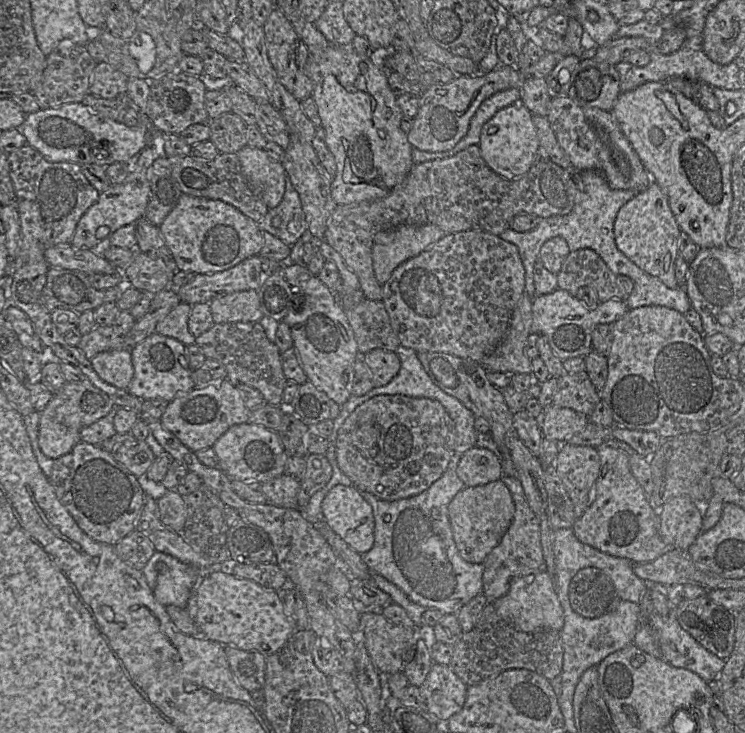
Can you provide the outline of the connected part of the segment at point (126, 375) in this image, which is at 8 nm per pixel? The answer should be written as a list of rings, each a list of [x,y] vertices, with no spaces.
[[[129,348],[100,352],[91,359],[91,364],[102,380],[120,389],[127,390],[134,376]]]

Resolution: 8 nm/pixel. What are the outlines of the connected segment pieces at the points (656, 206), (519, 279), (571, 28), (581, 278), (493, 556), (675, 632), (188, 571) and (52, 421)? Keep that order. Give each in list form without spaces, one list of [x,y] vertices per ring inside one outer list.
[[[651,183],[644,191],[622,206],[614,222],[614,238],[617,248],[646,273],[659,278],[671,289],[679,287],[675,278],[675,263],[679,255],[681,230],[669,207],[668,199],[657,183]]]
[[[487,231],[444,235],[420,254],[401,263],[382,285],[382,302],[400,345],[418,352],[443,352],[476,362],[504,339],[514,308],[525,293],[525,269],[518,248]]]
[[[572,16],[568,19],[563,45],[557,52],[546,52],[534,65],[526,68],[499,65],[483,75],[457,76],[449,83],[436,83],[419,97],[419,109],[413,118],[413,124],[407,135],[408,142],[414,147],[426,152],[441,152],[453,148],[467,133],[470,120],[481,105],[491,95],[510,88],[520,89],[529,78],[545,78],[564,57],[580,56],[583,52],[581,24]]]
[[[592,249],[570,251],[557,273],[558,288],[575,296],[582,286],[590,286],[597,292],[599,302],[610,299],[625,300],[623,287],[604,260]]]
[[[525,494],[524,496],[514,495],[513,499],[515,505],[513,520],[498,545],[493,548],[483,562],[483,593],[488,603],[492,603],[508,592],[511,579],[545,570],[539,521],[531,510]]]
[[[671,607],[667,615],[653,612],[644,620],[649,621],[658,633],[662,659],[675,667],[695,672],[706,682],[715,681],[726,660],[708,651],[682,628],[674,608]]]
[[[157,551],[141,571],[155,599],[164,607],[175,605],[188,608],[202,576],[197,568]]]
[[[88,378],[66,381],[40,412],[38,445],[41,451],[51,459],[58,459],[67,454],[76,444],[81,442],[81,430],[106,416],[112,407],[111,398],[94,386]]]

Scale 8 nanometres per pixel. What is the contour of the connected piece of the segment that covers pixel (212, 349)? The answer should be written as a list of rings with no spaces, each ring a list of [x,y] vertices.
[[[260,322],[214,323],[196,338],[195,344],[206,358],[222,363],[227,370],[227,379],[233,385],[245,384],[257,389],[267,404],[281,406],[286,377],[283,373],[281,352],[271,342]]]

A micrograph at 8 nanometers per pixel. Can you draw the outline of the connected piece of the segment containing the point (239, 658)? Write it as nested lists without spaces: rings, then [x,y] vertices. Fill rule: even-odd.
[[[225,646],[226,657],[233,676],[248,692],[264,688],[266,657],[257,651],[244,651],[233,646]]]

